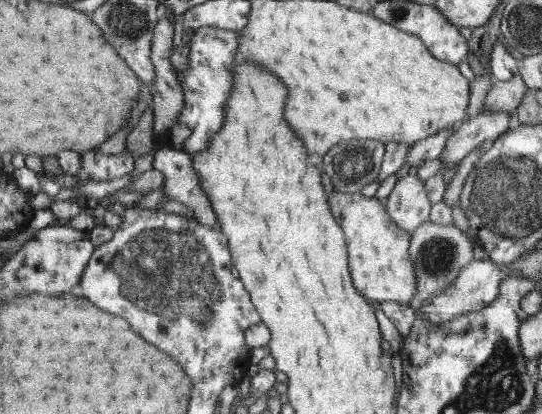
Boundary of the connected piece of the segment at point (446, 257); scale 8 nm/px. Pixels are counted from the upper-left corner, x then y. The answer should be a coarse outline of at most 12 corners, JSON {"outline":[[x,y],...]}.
{"outline":[[429,221],[412,233],[418,275],[410,306],[450,288],[472,259],[456,225]]}

